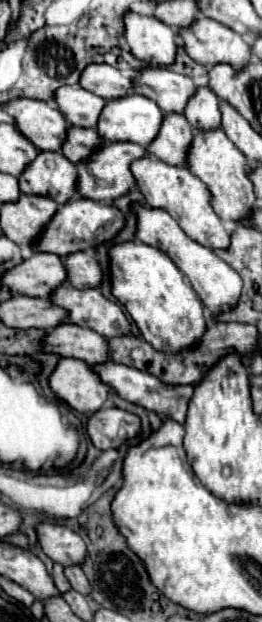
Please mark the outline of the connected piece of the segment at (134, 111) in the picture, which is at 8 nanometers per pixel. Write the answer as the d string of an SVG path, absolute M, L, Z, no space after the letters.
M128 94L110 100L108 106L104 106L96 132L108 142L134 142L148 146L160 130L162 116L164 112L156 102L140 94Z

